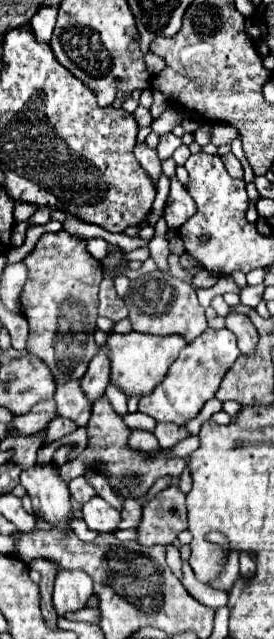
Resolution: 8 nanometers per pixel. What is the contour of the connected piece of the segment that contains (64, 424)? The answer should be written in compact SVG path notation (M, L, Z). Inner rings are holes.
M54 418L54 420L50 422L50 428L48 428L46 444L54 442L54 440L60 440L60 438L64 438L66 434L72 434L76 428L78 428L78 426L76 426L72 420L68 420L68 418Z

